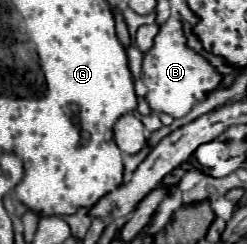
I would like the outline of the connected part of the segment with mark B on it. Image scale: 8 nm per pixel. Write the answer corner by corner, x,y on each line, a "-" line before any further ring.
169,17
157,37
155,45
144,54
141,80
147,87
147,103
153,113
167,113
173,119
179,119
191,111
191,107
203,101
213,89
217,89
221,75
197,53
187,49
185,37
181,31
181,21

